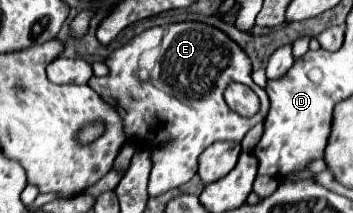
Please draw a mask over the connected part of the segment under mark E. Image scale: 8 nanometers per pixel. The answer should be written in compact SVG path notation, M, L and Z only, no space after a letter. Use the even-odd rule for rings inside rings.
M173 22L173 24L147 28L141 34L133 36L121 48L113 50L105 60L105 64L109 66L109 74L101 78L91 76L87 84L97 94L101 94L101 98L107 104L115 106L117 114L121 116L123 132L127 140L133 138L133 142L137 142L139 146L151 146L153 168L149 174L149 196L159 196L171 188L189 182L197 172L197 158L207 146L219 140L241 142L247 130L251 130L251 126L265 122L267 118L269 98L265 88L257 86L251 78L253 74L251 58L223 30L209 26L205 22ZM229 82L245 82L259 96L261 108L253 118L239 116L225 104L223 92Z

